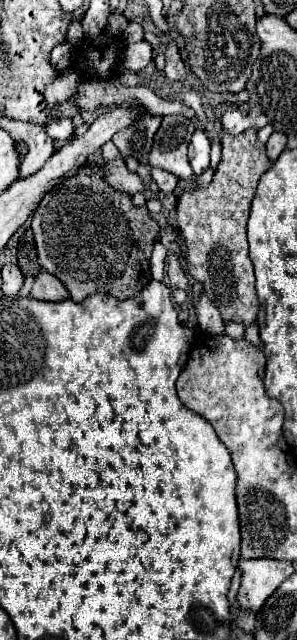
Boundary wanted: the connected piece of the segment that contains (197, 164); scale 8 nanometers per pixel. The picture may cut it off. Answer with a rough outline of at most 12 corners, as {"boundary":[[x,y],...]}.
{"boundary":[[203,129],[193,133],[189,163],[195,175],[209,169],[209,139]]}

